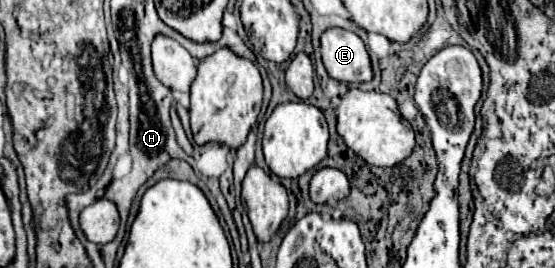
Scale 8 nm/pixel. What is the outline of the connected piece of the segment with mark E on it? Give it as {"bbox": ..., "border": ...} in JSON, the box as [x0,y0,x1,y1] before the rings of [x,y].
{"bbox":[322,29,372,81],"border":[[[328,29],[322,39],[322,61],[328,75],[336,81],[372,81],[372,63],[364,41],[346,29]]]}

